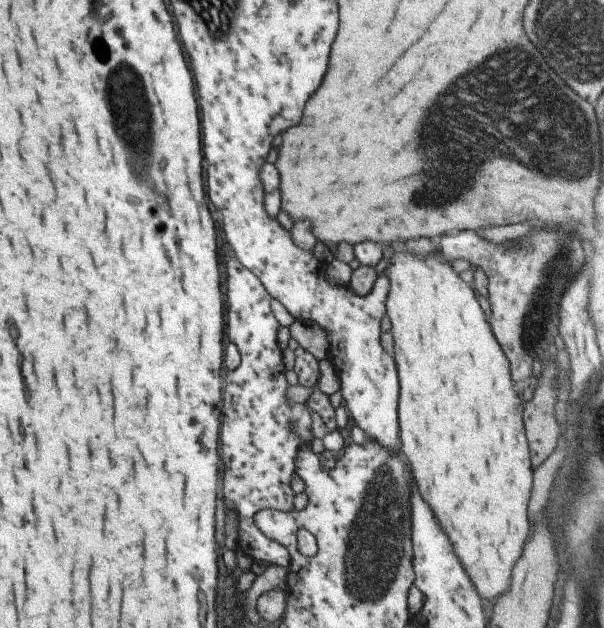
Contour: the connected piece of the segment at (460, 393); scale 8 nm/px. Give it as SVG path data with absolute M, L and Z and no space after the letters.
M394 245L394 253L389 266L385 269L389 277L389 293L387 293L387 317L391 319L391 335L393 335L393 359L399 375L399 405L397 405L397 423L399 423L398 438L400 441L400 453L409 461L411 473L414 477L416 489L421 499L431 507L431 513L435 515L435 521L443 527L443 533L447 533L447 539L455 551L455 557L459 563L463 563L463 569L467 571L467 577L471 579L477 595L481 601L495 603L499 595L503 595L509 589L509 575L511 567L521 557L521 547L529 533L529 521L527 521L527 501L531 493L531 469L529 469L529 455L527 455L527 441L521 425L521 403L517 393L511 389L509 379L509 365L503 357L497 341L491 335L491 329L487 325L487 319L477 302L477 293L470 289L451 271L451 267L442 259L440 251L429 258L419 258L409 254L401 245Z

